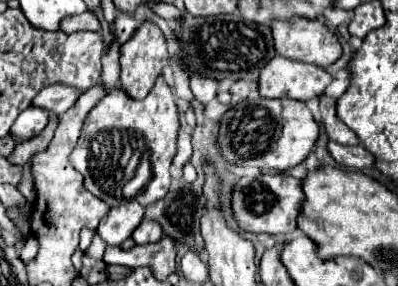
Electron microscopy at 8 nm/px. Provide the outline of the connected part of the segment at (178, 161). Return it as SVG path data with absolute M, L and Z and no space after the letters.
M183 129L179 133L179 141L177 141L177 155L173 159L173 165L177 169L183 169L183 165L189 161L191 157L191 135L187 135Z

